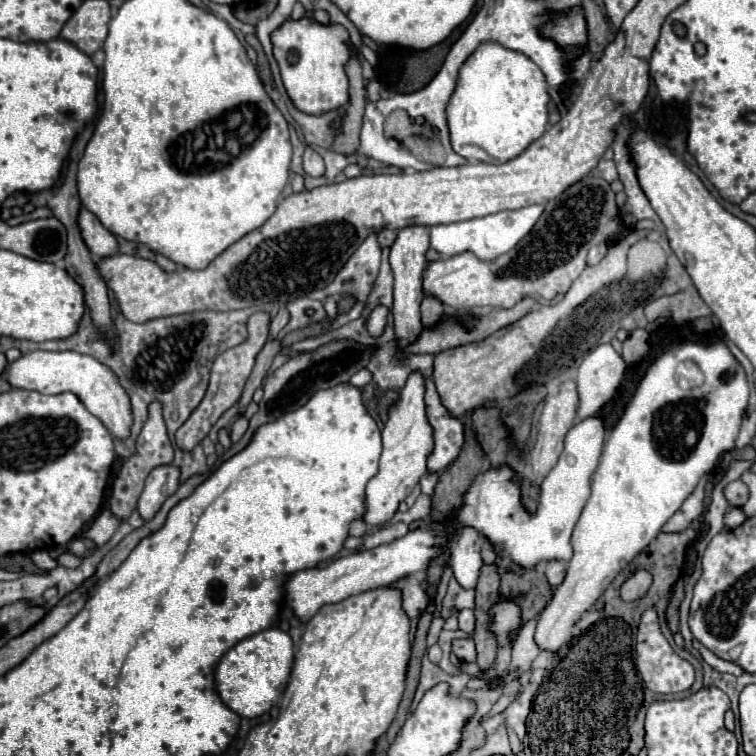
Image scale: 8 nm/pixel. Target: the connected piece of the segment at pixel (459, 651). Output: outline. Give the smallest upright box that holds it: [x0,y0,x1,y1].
[452,638,476,662]

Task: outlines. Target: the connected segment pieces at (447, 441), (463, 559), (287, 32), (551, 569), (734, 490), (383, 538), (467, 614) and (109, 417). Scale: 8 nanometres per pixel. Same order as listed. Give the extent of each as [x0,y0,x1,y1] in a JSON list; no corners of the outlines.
[[424,378,464,472],[452,526,482,588],[274,20,355,114],[544,560,566,588],[724,480,748,506],[344,522,409,550],[458,610,474,634],[4,350,132,438]]

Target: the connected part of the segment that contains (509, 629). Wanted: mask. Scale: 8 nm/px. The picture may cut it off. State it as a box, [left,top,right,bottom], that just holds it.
[488,596,522,644]

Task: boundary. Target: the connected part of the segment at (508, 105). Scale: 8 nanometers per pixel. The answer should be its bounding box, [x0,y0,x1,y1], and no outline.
[446,42,548,164]

